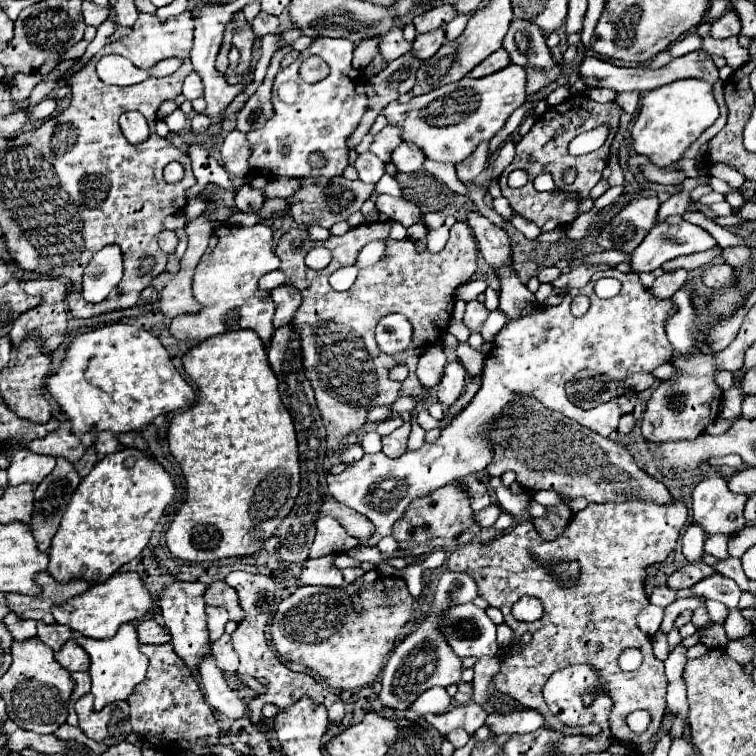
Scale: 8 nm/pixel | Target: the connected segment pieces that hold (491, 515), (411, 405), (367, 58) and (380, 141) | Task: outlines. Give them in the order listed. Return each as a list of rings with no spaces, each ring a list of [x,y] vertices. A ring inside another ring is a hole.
[[[490,504],[488,508],[484,508],[484,510],[480,510],[478,514],[474,514],[476,516],[476,522],[478,524],[482,524],[484,528],[488,528],[488,526],[492,526],[496,520],[498,520],[498,516],[500,516],[500,506],[496,506],[496,504]]]
[[[400,396],[394,404],[390,404],[394,414],[402,414],[402,412],[414,412],[418,410],[418,400],[412,396]]]
[[[364,38],[354,48],[354,68],[364,68],[372,62],[374,54],[378,54],[378,42],[380,38]]]
[[[386,124],[374,138],[370,150],[382,160],[382,162],[388,162],[394,148],[402,142],[402,130],[396,128],[394,124]]]

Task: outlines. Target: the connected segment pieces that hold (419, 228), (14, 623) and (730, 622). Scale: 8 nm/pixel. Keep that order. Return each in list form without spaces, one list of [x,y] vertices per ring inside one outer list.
[[[422,222],[410,226],[410,228],[408,228],[408,236],[416,242],[416,248],[418,248],[418,250],[424,250],[424,248],[426,248],[426,228],[424,228]]]
[[[10,612],[2,622],[6,624],[6,628],[14,640],[28,640],[28,638],[36,636],[36,622],[34,620],[22,620],[14,612]]]
[[[730,610],[730,616],[726,618],[726,636],[728,638],[740,638],[740,636],[748,636],[752,632],[752,624],[740,614],[740,610]]]

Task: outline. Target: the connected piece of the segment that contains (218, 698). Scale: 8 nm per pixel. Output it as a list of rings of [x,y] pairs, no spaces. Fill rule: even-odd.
[[[210,650],[202,656],[202,660],[198,664],[198,680],[200,680],[202,688],[204,688],[208,704],[212,708],[220,710],[228,718],[242,718],[242,716],[246,716],[246,702],[244,702],[242,694],[228,686],[226,676],[216,666],[216,660],[210,654]]]

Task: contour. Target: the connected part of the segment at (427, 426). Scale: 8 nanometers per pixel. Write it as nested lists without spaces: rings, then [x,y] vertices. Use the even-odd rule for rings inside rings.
[[[420,410],[418,416],[416,416],[416,420],[418,420],[418,424],[420,424],[424,430],[432,430],[432,428],[436,428],[436,426],[440,424],[440,420],[432,418],[432,416],[428,414],[428,410]]]

